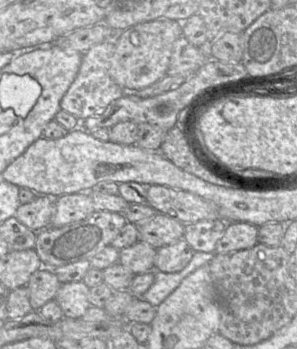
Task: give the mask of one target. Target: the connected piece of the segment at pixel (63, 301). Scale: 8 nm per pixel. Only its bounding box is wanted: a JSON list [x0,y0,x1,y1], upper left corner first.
[54,281,90,318]

